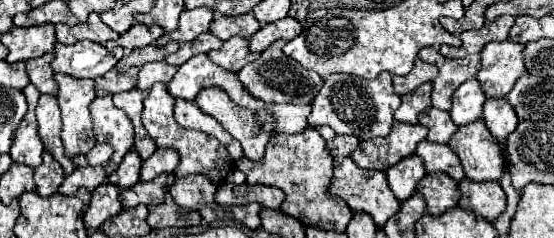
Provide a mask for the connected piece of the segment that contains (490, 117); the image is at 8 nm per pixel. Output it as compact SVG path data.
M487 99L483 105L483 121L497 141L503 141L509 133L513 133L519 123L507 99Z

